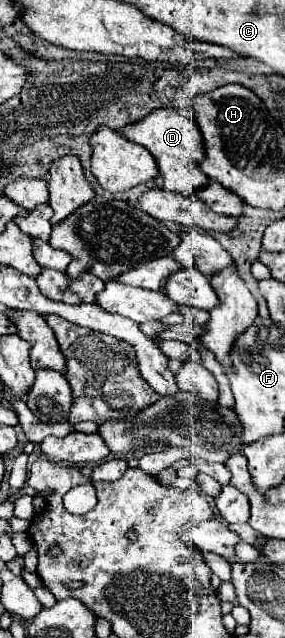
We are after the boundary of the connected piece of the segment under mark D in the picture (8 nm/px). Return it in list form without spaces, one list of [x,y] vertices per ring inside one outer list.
[[[176,109],[152,111],[142,121],[138,121],[130,127],[124,127],[122,135],[128,141],[146,147],[154,155],[158,169],[160,169],[160,175],[164,177],[164,189],[166,191],[196,193],[198,187],[206,187],[208,177],[200,169],[200,161],[206,155],[204,153],[204,139],[202,139],[200,127],[196,125],[196,121],[192,117],[180,115]]]

